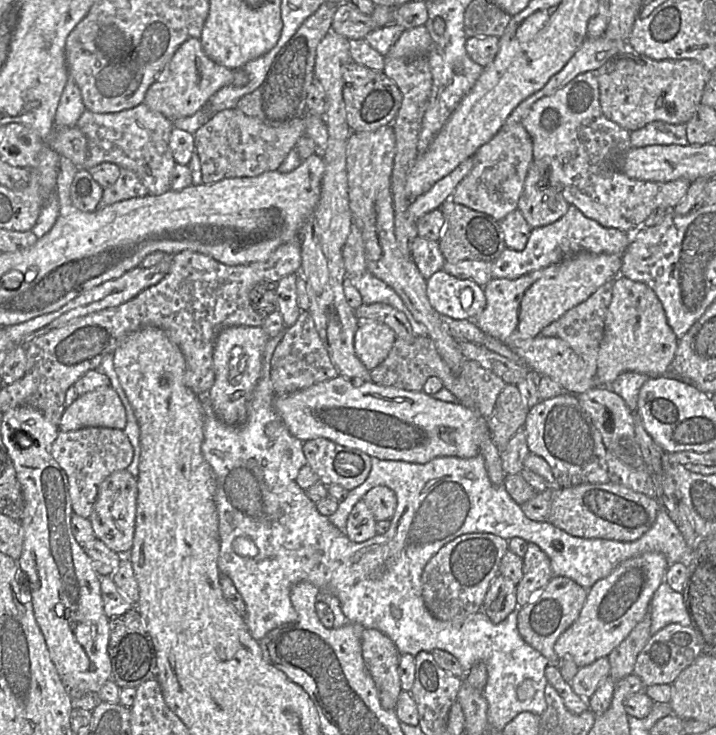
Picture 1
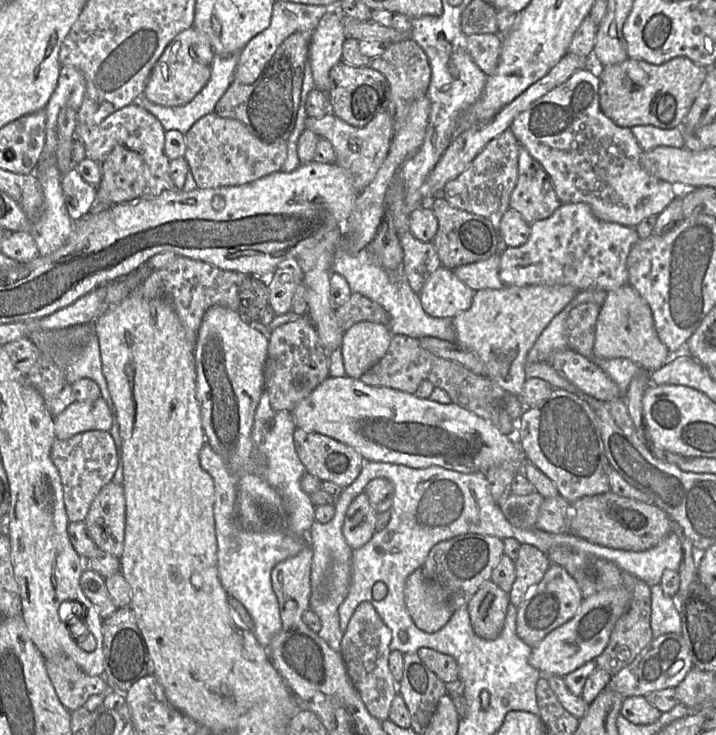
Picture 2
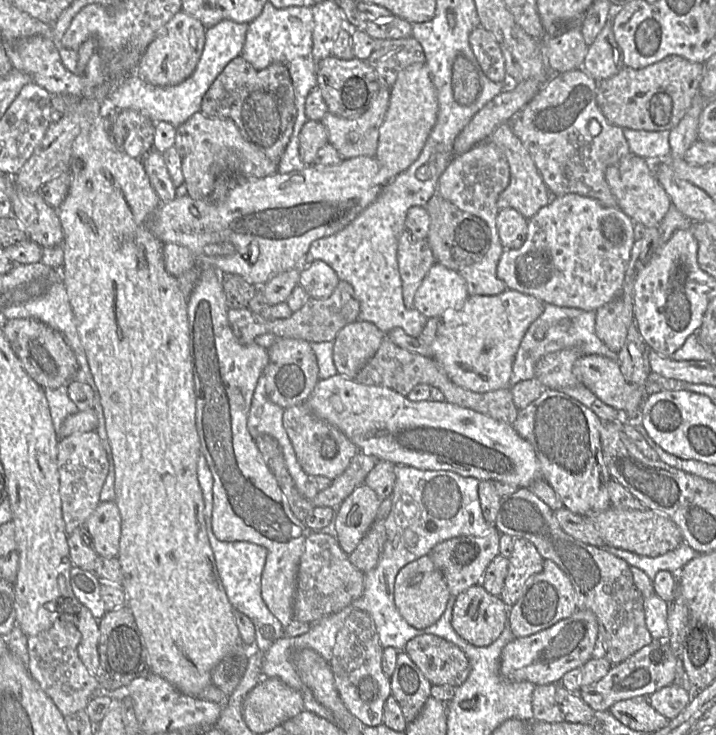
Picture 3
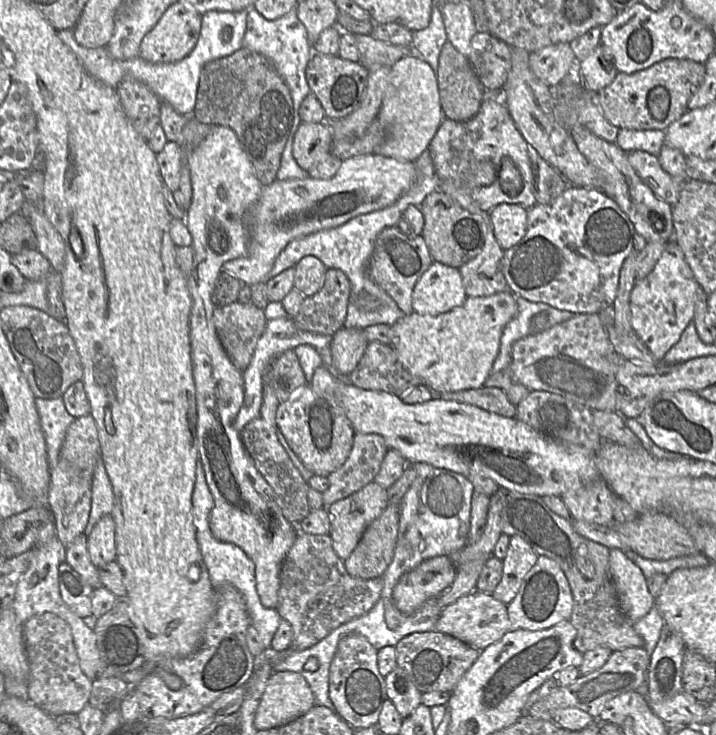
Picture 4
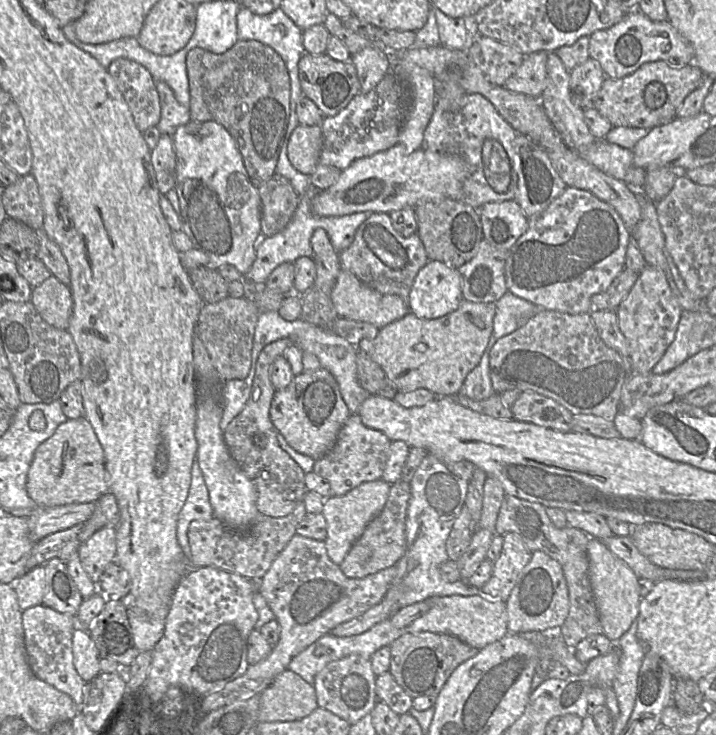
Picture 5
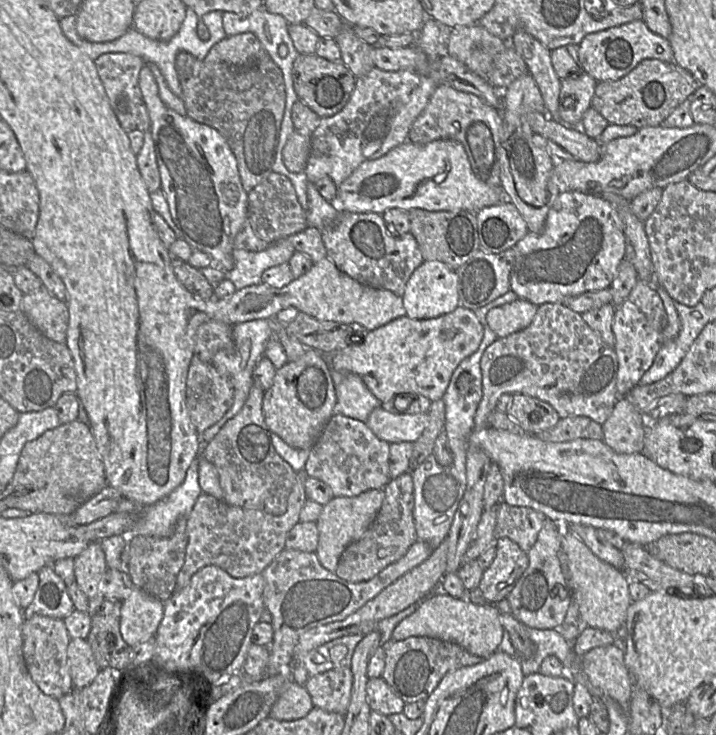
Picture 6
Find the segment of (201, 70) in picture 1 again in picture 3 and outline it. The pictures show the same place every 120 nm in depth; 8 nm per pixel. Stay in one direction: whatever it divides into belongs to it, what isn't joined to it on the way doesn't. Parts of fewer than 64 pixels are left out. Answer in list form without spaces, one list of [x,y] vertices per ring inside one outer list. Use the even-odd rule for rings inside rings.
[[[183,10],[161,29],[143,53],[136,74],[154,86],[174,86],[189,78],[196,69],[205,45],[205,26]]]

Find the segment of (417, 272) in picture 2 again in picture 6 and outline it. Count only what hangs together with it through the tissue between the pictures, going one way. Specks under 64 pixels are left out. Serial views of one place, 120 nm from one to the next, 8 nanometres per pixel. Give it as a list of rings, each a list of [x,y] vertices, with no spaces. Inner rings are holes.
[[[341,211],[336,224],[321,231],[321,235],[327,257],[340,271],[363,285],[389,290],[401,298],[412,273],[424,261],[414,236],[391,236],[382,215],[377,213]]]

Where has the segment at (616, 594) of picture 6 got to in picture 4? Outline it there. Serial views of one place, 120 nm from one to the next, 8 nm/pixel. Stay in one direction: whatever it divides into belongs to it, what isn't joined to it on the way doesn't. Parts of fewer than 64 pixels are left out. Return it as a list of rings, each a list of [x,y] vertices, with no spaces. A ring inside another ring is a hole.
[[[609,549],[609,570],[615,585],[621,608],[629,621],[635,623],[645,616],[654,606],[655,598],[647,586],[647,578],[642,570],[636,566],[623,551]]]

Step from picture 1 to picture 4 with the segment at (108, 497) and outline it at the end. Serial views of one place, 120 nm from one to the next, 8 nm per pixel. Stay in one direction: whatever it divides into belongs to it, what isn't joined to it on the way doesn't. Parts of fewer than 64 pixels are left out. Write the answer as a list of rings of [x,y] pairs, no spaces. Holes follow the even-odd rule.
[[[111,514],[101,517],[92,528],[87,537],[87,551],[97,568],[116,560],[115,522]]]

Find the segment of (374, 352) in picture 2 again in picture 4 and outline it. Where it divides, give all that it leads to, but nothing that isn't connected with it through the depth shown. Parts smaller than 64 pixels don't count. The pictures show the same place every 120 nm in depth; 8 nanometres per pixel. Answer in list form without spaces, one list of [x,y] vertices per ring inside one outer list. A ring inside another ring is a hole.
[[[341,328],[332,337],[333,365],[342,376],[350,376],[369,344],[363,329]]]

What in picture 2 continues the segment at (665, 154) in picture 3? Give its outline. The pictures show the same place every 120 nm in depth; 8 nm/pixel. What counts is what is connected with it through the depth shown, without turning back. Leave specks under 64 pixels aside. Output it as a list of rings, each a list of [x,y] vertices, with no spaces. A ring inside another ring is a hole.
[[[638,125],[631,127],[630,130],[644,152],[660,146],[684,148],[681,127],[661,129],[650,125]]]

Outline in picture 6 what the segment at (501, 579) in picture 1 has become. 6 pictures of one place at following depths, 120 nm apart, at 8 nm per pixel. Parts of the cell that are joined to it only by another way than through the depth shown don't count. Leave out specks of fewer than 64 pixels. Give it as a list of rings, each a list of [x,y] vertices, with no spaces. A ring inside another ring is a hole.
[[[432,593],[421,601],[414,613],[397,624],[391,639],[401,641],[412,636],[437,638],[454,642],[473,655],[488,658],[498,650],[504,633],[499,613],[495,604],[478,605],[466,597],[459,599],[446,593]]]

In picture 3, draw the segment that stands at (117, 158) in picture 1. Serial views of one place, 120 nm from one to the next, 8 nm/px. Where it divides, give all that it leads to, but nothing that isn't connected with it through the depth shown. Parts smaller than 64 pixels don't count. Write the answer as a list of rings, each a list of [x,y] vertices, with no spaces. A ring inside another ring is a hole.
[[[152,148],[145,155],[143,164],[161,203],[168,203],[174,200],[177,197],[176,187],[167,170],[163,154]]]

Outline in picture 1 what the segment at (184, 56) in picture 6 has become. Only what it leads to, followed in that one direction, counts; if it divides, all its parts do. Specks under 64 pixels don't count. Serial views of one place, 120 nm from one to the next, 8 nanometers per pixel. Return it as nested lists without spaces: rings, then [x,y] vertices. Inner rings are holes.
[[[328,2],[307,18],[274,59],[263,83],[253,92],[244,95],[236,109],[263,123],[278,127],[306,112],[306,97],[314,83],[316,51],[321,40],[332,30],[332,21],[339,4]]]

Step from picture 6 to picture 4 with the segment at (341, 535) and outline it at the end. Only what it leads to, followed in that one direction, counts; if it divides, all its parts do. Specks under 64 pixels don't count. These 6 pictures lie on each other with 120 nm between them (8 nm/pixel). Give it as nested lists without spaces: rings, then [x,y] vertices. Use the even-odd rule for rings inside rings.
[[[372,481],[351,495],[334,502],[327,507],[330,516],[329,535],[335,553],[346,560],[358,544],[367,526],[387,507],[387,489]]]

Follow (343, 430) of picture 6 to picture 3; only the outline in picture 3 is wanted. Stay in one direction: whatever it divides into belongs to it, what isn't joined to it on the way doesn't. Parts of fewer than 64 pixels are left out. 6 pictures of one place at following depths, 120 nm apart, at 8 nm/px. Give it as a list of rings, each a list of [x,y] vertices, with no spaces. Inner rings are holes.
[[[358,451],[345,471],[332,480],[327,489],[318,492],[311,501],[313,506],[337,509],[356,487],[365,484],[367,475],[378,461],[377,457]]]

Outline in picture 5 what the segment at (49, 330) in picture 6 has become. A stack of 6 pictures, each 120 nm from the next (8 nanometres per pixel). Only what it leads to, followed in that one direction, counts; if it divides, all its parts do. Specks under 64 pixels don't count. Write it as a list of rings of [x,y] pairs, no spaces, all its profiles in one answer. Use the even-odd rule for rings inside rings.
[[[51,275],[32,288],[30,302],[46,323],[67,330],[73,307],[69,286]]]

